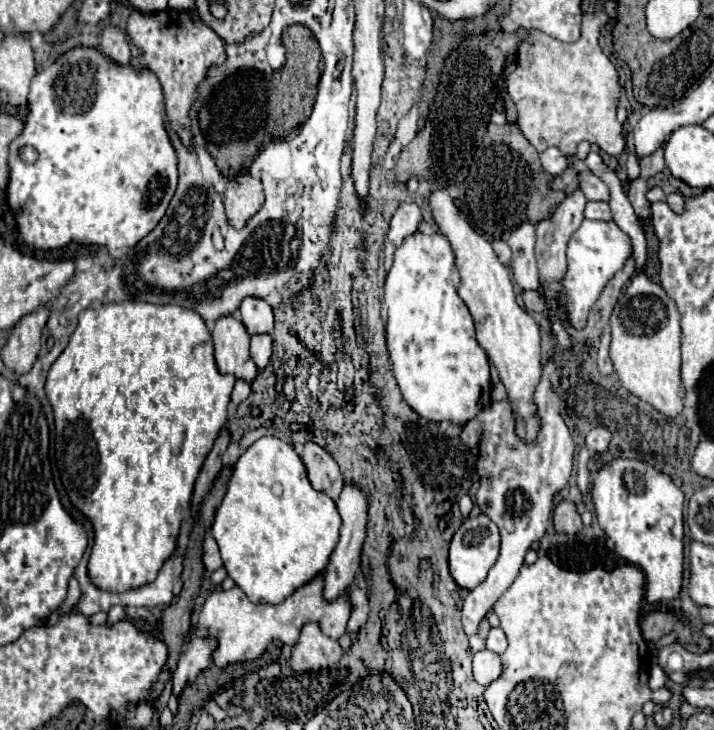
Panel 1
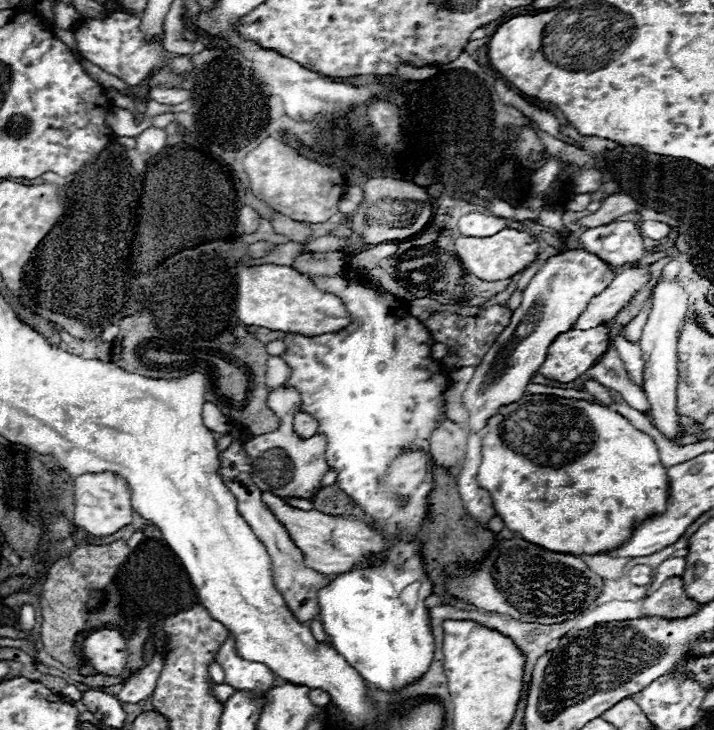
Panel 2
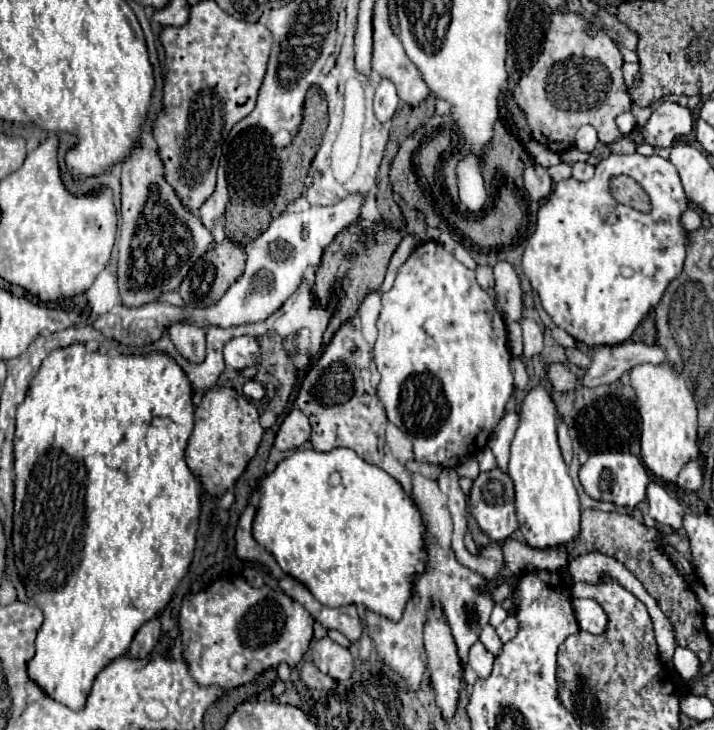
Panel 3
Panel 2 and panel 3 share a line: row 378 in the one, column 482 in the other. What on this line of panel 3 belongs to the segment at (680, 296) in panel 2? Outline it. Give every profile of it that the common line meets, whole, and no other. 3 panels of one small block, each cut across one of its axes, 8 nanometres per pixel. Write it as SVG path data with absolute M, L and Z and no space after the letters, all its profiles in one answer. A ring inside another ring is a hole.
M476 642L470 648L470 660L468 660L470 668L480 676L480 678L488 678L494 666L494 656L484 648L482 642Z

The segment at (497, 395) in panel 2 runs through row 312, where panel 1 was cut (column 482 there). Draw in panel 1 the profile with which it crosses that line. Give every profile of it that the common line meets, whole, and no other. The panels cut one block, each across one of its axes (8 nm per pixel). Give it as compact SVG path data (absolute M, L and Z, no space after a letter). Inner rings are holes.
M480 514L476 518L466 518L464 524L456 530L452 544L450 544L450 572L452 578L466 590L476 588L476 584L484 582L484 576L494 566L500 548L500 534L496 524L486 516Z

